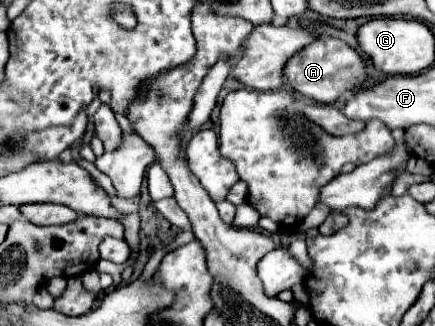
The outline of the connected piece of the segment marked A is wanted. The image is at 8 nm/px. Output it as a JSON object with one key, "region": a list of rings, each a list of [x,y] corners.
{"region":[[[316,38],[310,46],[294,54],[284,66],[284,80],[292,86],[294,92],[312,98],[320,104],[332,104],[340,96],[360,88],[360,82],[366,78],[364,62],[358,50],[350,48],[338,38]]]}

